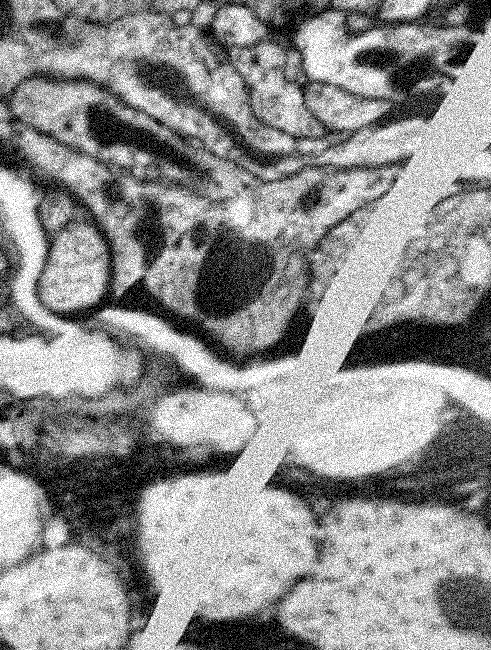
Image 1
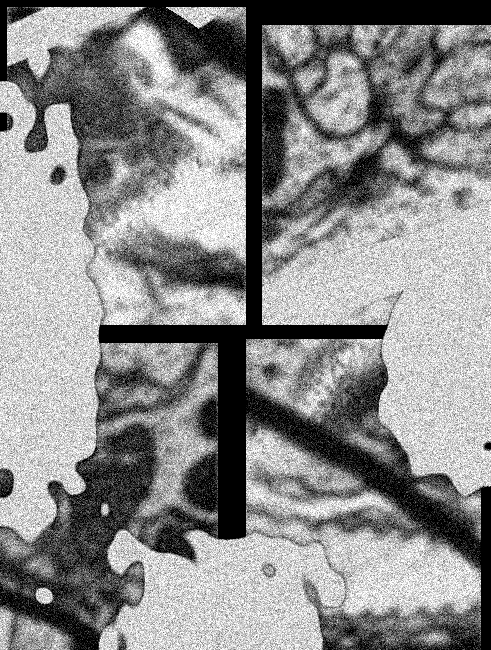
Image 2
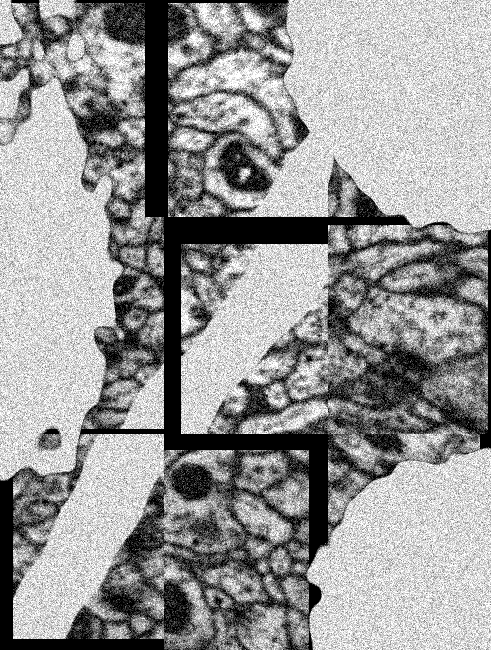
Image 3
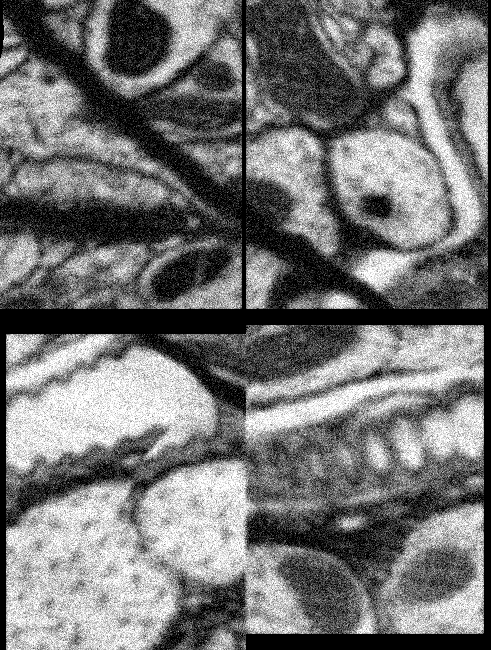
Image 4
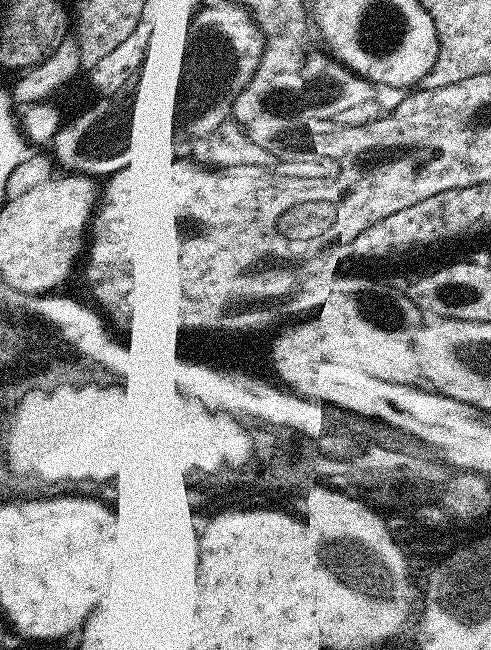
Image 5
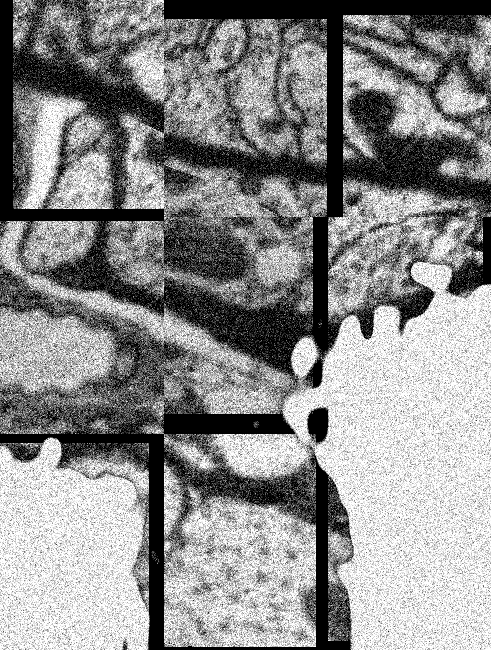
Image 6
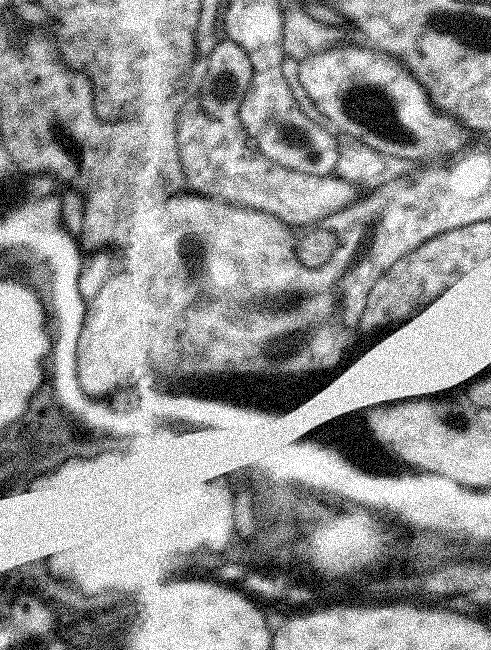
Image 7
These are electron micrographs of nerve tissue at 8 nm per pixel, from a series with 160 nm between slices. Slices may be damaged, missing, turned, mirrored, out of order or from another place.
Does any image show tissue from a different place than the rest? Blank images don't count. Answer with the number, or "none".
3

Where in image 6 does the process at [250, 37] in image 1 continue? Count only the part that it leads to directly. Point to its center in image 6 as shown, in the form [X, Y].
[226, 43]

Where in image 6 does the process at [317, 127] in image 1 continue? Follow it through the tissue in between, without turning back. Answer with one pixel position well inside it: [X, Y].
[253, 87]

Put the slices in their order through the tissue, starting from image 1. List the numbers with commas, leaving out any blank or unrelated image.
1, 6, 7, 5, 4, 2

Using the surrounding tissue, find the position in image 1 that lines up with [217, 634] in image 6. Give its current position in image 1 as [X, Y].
[353, 623]

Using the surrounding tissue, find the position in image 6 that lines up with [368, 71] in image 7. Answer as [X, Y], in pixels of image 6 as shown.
[366, 63]

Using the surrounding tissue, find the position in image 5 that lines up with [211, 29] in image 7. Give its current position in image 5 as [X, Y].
[208, 1]

